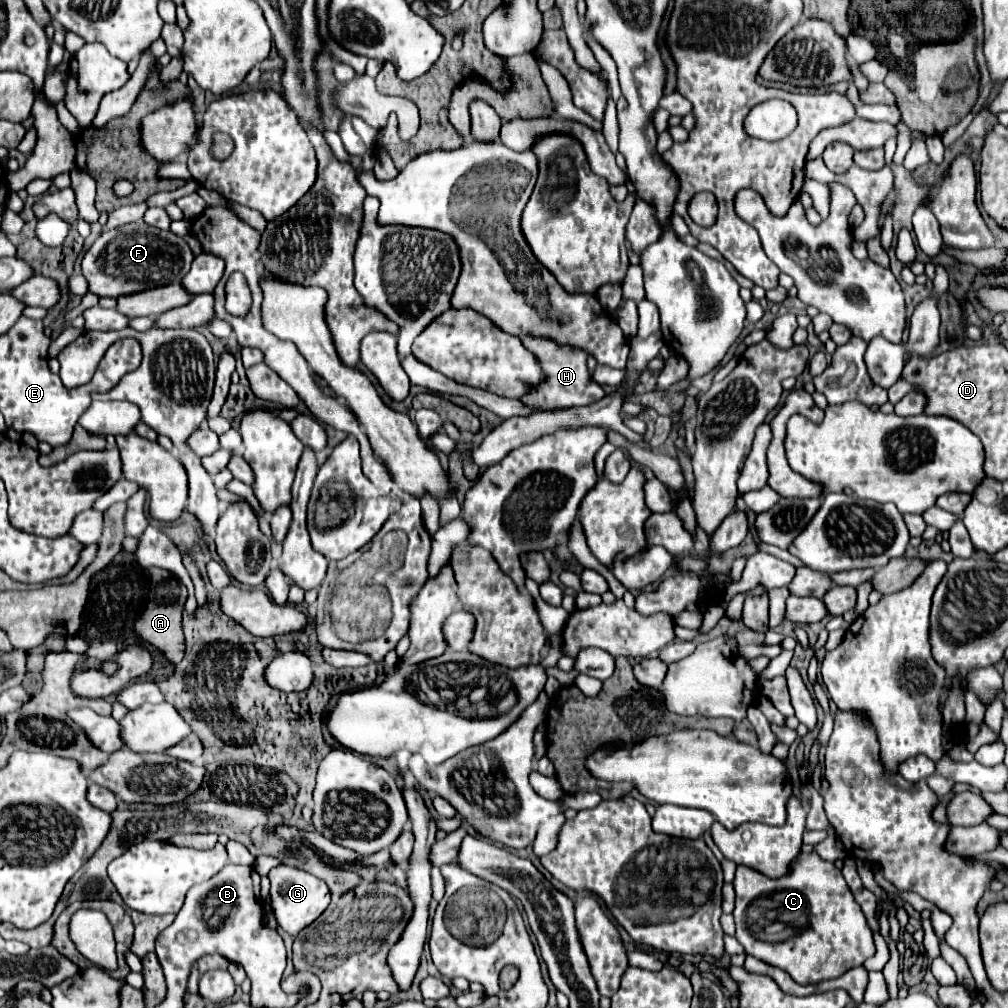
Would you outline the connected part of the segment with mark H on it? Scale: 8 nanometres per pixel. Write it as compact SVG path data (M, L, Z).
M522 336L522 342L528 350L532 350L540 358L540 366L546 374L546 380L532 390L532 394L522 396L522 402L528 406L540 406L540 408L566 408L566 406L588 406L590 402L598 402L604 394L604 390L588 380L587 358L582 350L574 348L560 348L556 342L550 342L548 338L532 338Z

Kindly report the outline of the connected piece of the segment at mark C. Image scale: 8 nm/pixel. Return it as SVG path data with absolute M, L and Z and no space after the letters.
M816 852L798 854L790 862L790 874L766 878L764 874L738 866L736 890L736 938L746 954L788 972L798 984L818 984L842 976L854 966L874 956L876 946L866 918L852 898L842 872Z

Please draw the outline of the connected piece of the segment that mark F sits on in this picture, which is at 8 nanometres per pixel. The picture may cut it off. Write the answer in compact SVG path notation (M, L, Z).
M128 224L124 228L104 232L90 246L82 258L82 276L88 282L88 292L118 298L146 288L180 282L190 270L192 260L194 256L184 238L146 224Z

